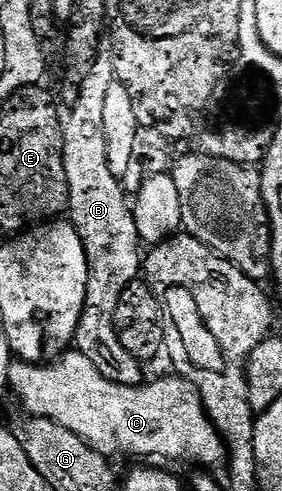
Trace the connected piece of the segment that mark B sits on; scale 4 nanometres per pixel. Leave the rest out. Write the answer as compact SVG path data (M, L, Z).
M109 51L97 56L91 75L83 79L77 103L70 112L73 114L64 122L63 163L67 167L69 184L67 217L77 229L89 260L87 295L79 319L75 349L87 355L108 380L138 386L143 381L142 362L123 351L123 343L119 343L119 335L115 331L115 307L119 307L119 295L123 295L131 282L138 280L143 269L143 242L135 227L130 202L125 202L122 182L111 171L107 155L103 106L107 100L107 87L111 87L115 79L113 58L114 54Z

